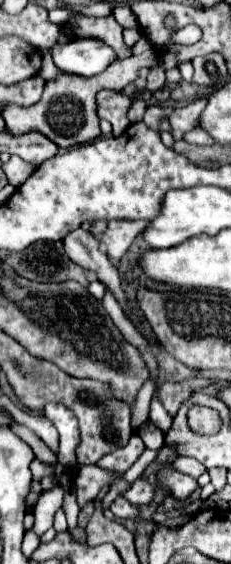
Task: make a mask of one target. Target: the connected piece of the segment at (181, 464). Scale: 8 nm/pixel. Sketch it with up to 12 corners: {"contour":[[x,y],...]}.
{"contour":[[179,456],[173,466],[193,478],[207,472],[199,460]]}

